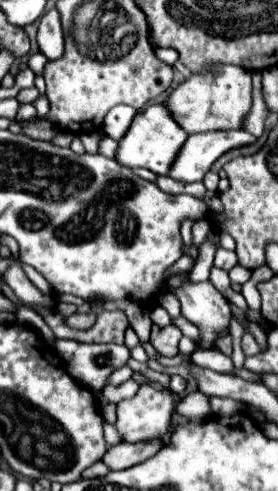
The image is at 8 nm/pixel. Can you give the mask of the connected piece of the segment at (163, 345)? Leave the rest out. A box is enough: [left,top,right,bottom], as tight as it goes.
[149,324,183,356]

